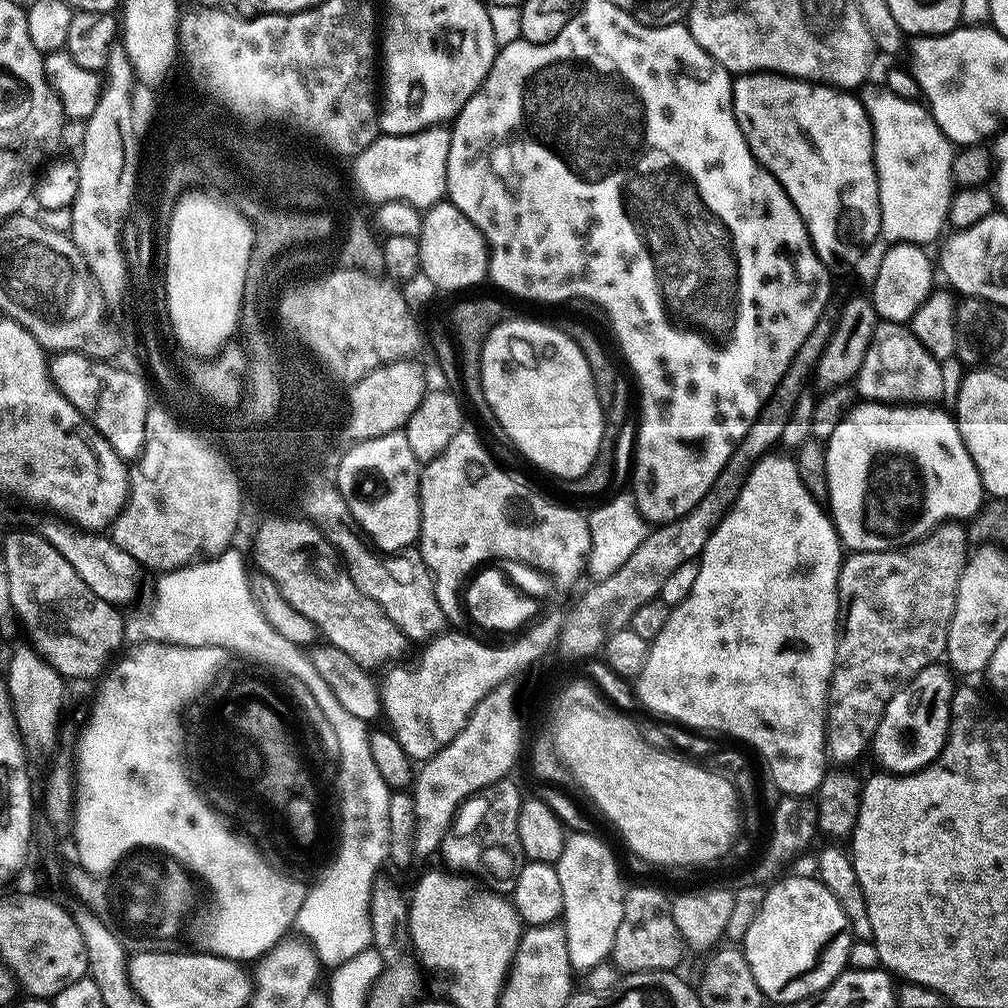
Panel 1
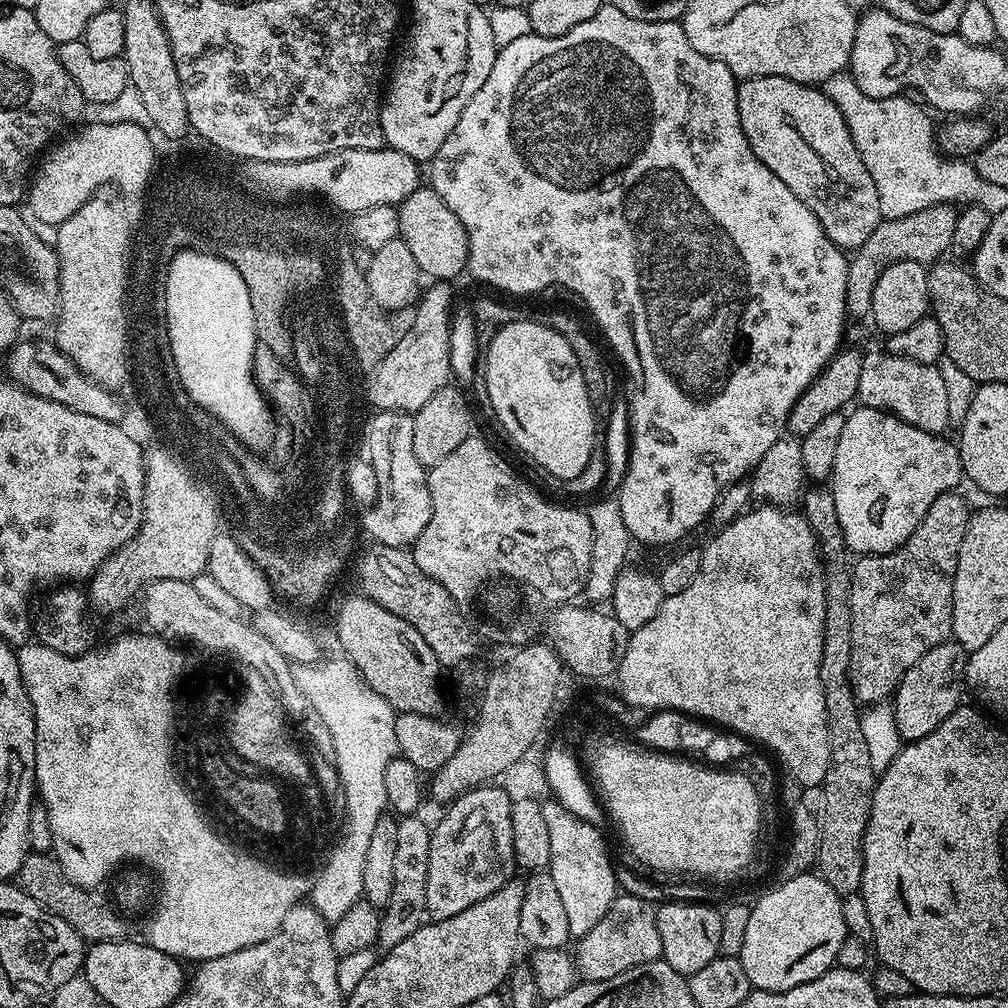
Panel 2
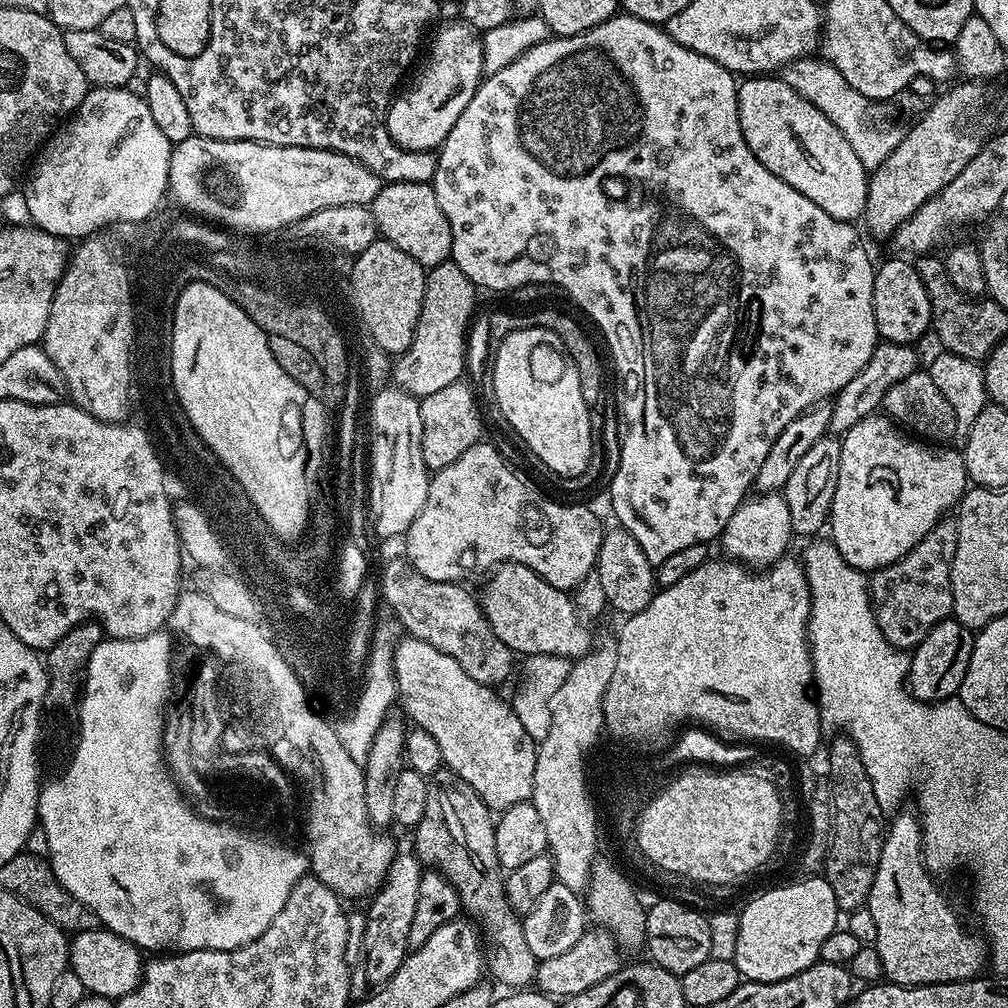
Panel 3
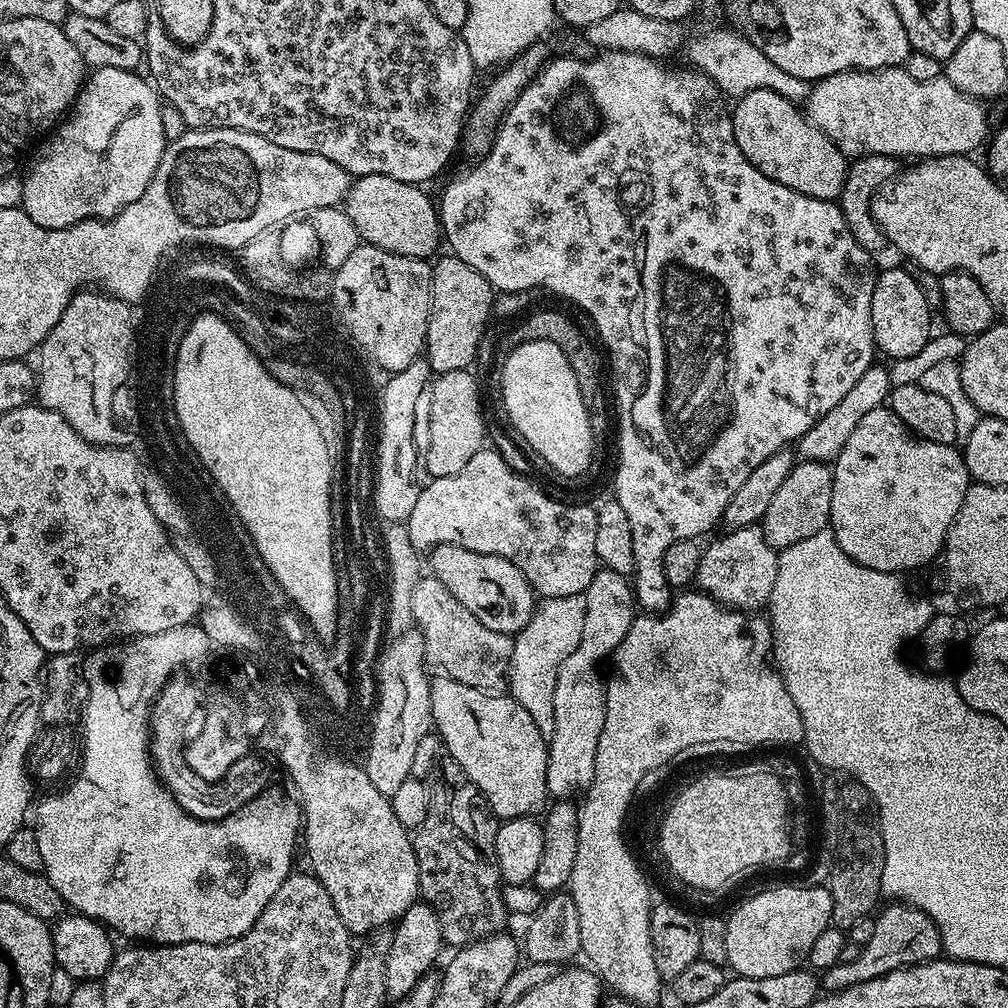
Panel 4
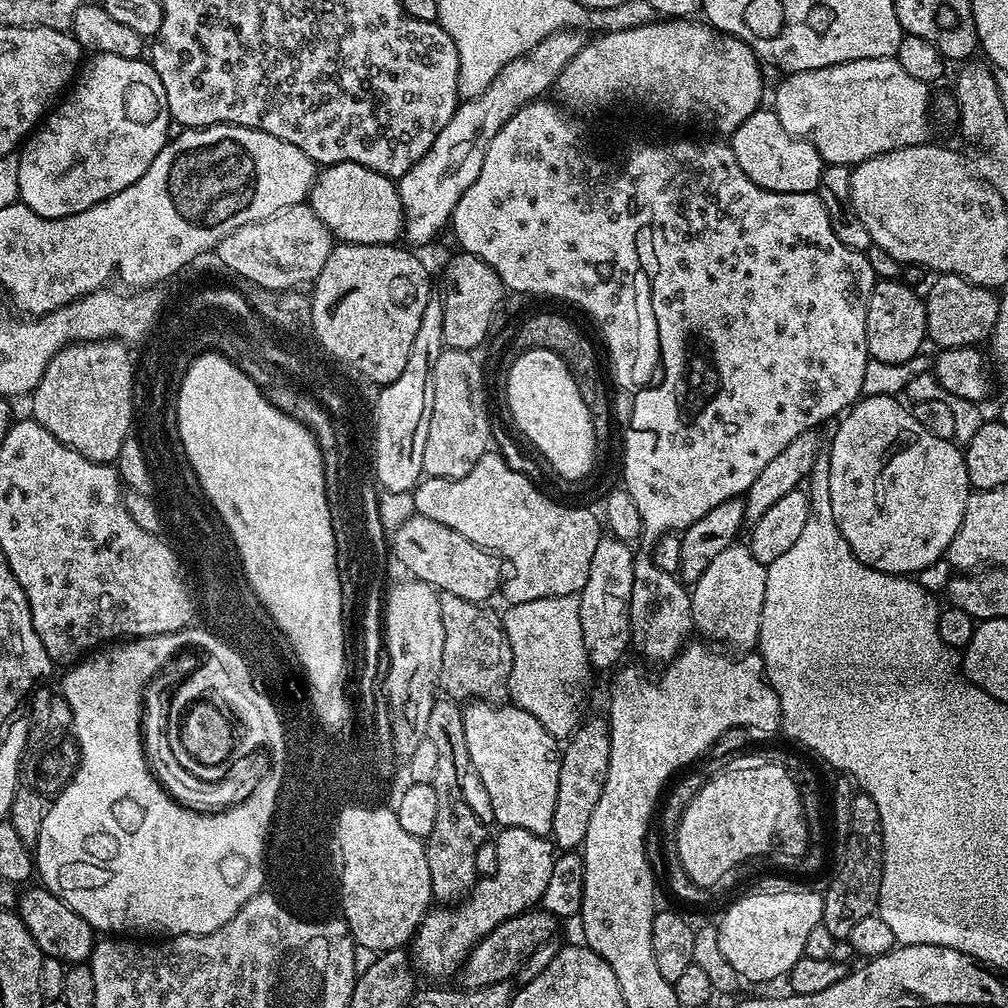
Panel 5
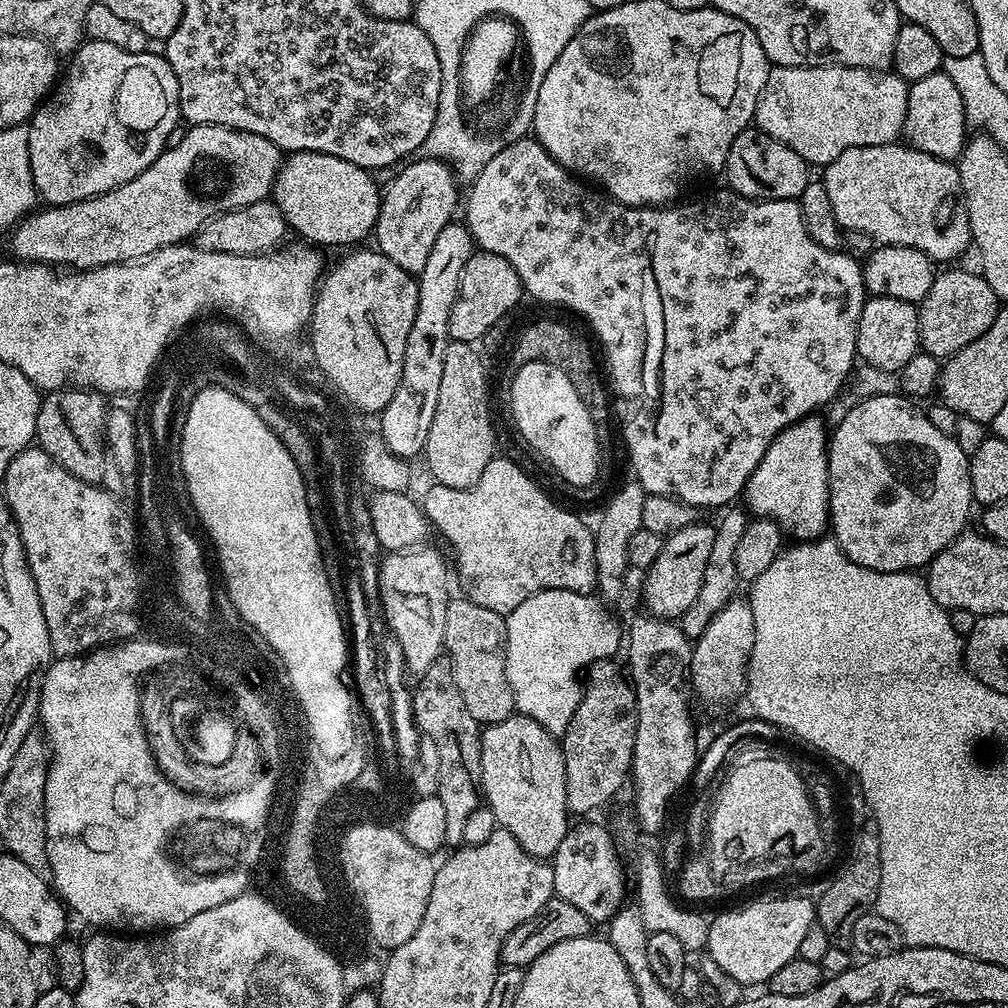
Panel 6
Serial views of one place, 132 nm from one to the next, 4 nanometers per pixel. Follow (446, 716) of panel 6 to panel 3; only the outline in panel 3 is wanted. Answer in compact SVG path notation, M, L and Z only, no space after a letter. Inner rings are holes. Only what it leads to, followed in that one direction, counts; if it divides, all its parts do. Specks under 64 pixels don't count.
M436 782L429 783L426 794L426 811L422 814L422 822L414 829L416 845L414 851L416 857L420 859L421 865L429 869L442 873L454 886L454 890L460 895L460 907L475 923L486 941L486 948L490 955L486 960L486 968L500 984L505 984L508 990L524 990L536 979L536 955L530 951L530 945L526 942L523 923L518 919L517 913L512 911L512 905L508 902L508 894L503 881L491 880L491 870L486 866L486 862L481 852L472 844L468 828L464 825L464 820L458 809L452 805L451 796L444 792L444 788Z

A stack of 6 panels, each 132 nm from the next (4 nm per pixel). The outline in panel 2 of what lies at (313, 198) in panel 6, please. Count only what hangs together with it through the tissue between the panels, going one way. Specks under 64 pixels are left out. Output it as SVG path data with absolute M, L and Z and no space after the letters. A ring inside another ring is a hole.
M421 186L398 205L398 222L400 223L399 239L410 246L410 254L414 254L414 262L418 262L421 273L436 282L452 282L459 272L463 273L468 266L468 239L462 222L438 198L431 186Z

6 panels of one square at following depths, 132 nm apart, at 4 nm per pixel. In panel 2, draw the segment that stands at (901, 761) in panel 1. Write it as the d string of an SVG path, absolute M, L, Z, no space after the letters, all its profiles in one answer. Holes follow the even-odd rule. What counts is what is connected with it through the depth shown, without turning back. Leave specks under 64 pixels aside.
M949 638L938 646L926 650L926 654L922 654L922 658L918 658L918 662L914 662L914 666L910 666L910 670L906 670L906 674L900 680L900 684L894 693L894 701L896 700L896 704L894 703L896 729L901 741L911 742L918 738L926 738L926 734L930 734L930 730L934 730L950 713L956 711L961 703L960 688L962 692L962 685L965 683L964 667L967 664L968 656L964 651L964 647Z

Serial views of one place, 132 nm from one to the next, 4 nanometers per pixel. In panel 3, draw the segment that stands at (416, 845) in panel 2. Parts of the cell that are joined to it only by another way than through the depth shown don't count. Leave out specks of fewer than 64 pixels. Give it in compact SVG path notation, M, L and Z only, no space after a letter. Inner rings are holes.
M397 851L393 855L388 873L384 875L384 883L370 900L372 905L368 908L368 925L364 928L364 936L362 935L363 955L358 967L351 973L353 997L363 998L369 992L383 986L392 977L394 970L402 966L404 957L410 951L410 925L418 903L418 886L424 873L425 869L415 851Z

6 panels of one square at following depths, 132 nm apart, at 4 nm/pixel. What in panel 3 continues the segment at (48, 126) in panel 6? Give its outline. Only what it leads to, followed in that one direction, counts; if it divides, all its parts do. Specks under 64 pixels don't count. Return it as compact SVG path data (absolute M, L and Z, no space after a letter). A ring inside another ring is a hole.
M93 87L86 94L86 98L81 102L80 107L76 109L74 115L63 126L56 129L47 140L44 141L42 147L37 151L34 159L30 164L30 171L26 176L26 184L28 180L28 188L23 189L24 197L26 198L26 206L30 206L30 218L35 227L42 229L44 232L49 232L55 236L59 236L68 242L76 242L81 238L95 236L107 224L126 224L133 226L135 219L143 215L151 203L159 202L160 187L162 187L162 173L170 168L170 158L172 157L172 149L174 145L167 140L162 131L158 130L157 123L154 122L153 115L150 114L150 106L145 98L136 97L128 92L127 87L122 88L98 88Z

